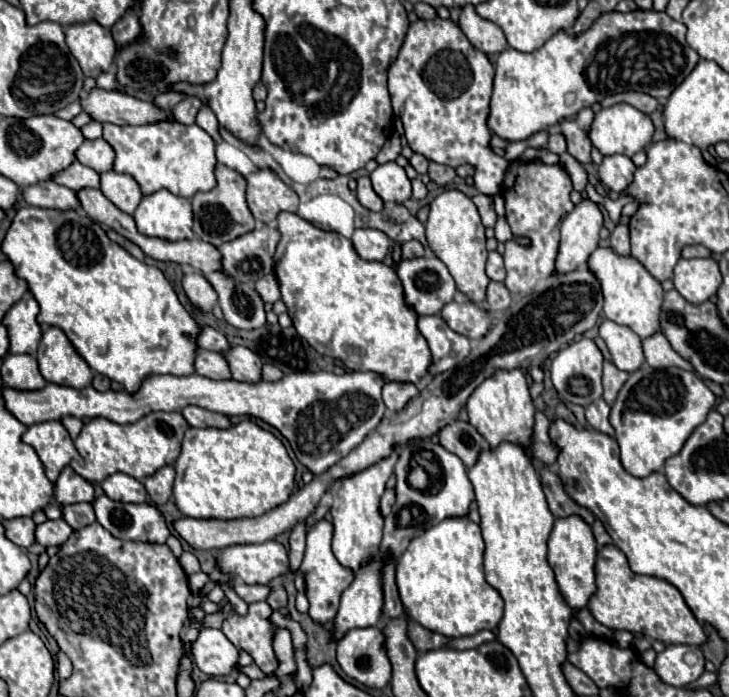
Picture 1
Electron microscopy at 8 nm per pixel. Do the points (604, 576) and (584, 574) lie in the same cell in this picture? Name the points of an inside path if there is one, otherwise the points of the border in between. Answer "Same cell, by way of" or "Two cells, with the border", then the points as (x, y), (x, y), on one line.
Two cells, with the border (598, 548), (595, 563), (596, 591), (591, 595), (587, 603), (587, 609), (589, 609), (589, 613), (601, 625), (613, 631)

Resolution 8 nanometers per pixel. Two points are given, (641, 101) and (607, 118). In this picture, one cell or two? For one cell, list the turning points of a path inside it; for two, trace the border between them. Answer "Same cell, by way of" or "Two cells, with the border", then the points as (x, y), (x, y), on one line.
Two cells, with the border (599, 108), (612, 107), (619, 103), (628, 103), (635, 107), (635, 109), (650, 115)

